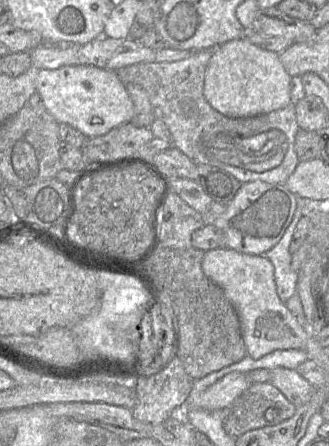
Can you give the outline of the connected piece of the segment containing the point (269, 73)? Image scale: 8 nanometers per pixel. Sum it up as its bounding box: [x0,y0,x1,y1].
[204,37,291,117]

